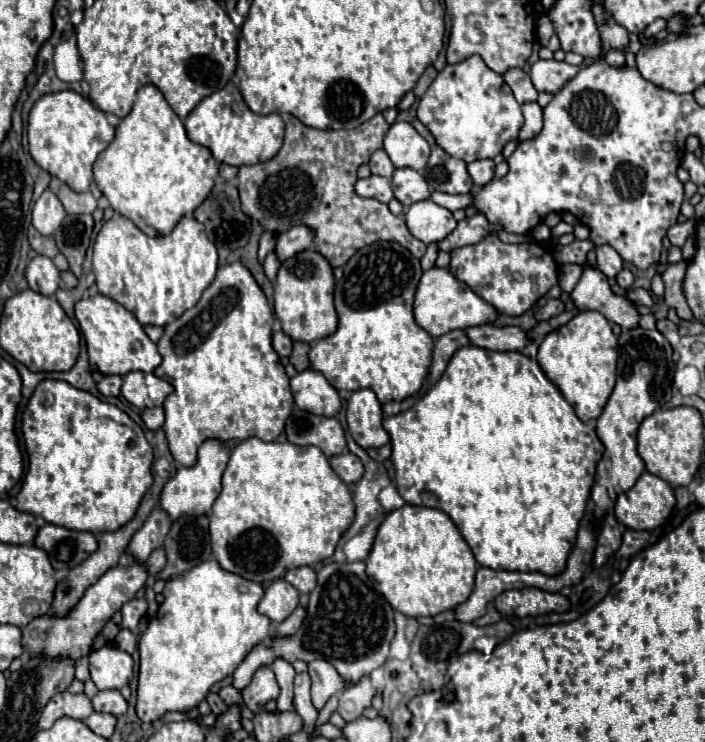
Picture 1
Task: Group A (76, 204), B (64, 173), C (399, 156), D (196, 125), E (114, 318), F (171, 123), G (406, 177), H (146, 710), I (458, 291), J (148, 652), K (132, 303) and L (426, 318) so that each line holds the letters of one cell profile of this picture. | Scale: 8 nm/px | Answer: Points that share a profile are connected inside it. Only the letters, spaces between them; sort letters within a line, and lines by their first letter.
A
B
C
D
E
F
G
H J
I L
K

